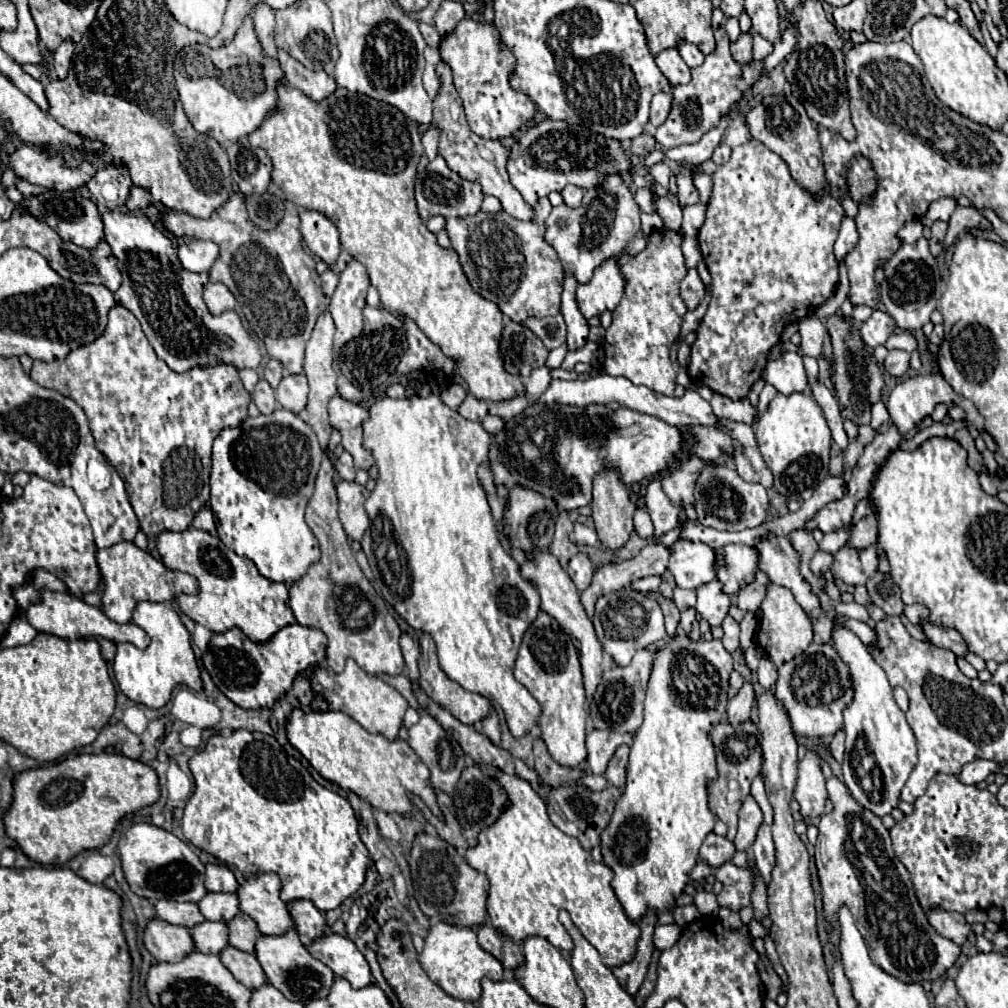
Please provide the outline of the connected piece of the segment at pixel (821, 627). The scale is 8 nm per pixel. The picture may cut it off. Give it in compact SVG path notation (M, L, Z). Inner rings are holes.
M822 615L816 623L813 624L813 641L816 643L826 643L831 637L833 619L828 615Z

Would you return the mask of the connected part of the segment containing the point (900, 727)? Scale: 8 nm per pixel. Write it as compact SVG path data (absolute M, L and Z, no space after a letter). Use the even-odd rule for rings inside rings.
M839 625L833 627L835 649L841 659L849 663L851 679L855 687L855 699L845 709L845 735L847 735L847 751L843 761L843 779L849 787L851 795L865 809L883 817L889 815L901 801L901 789L905 787L909 775L915 769L917 747L915 735L907 725L905 713L893 701L893 689L883 673L883 669L873 661L867 647L861 643L857 635Z

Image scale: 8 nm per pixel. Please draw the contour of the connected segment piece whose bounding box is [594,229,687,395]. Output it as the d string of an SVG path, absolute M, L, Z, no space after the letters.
M663 229L663 245L653 256L639 283L633 284L615 304L597 304L595 315L613 311L611 327L605 333L603 351L607 355L603 371L613 377L627 377L633 385L647 385L663 395L673 395L677 371L669 361L669 349L679 335L687 307L679 297L679 281L687 275L681 251L681 233Z

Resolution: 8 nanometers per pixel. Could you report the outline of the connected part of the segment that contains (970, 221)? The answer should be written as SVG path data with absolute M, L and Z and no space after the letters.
M957 207L949 219L949 231L943 247L949 249L955 243L959 233L965 233L971 229L991 229L991 223L973 207Z

